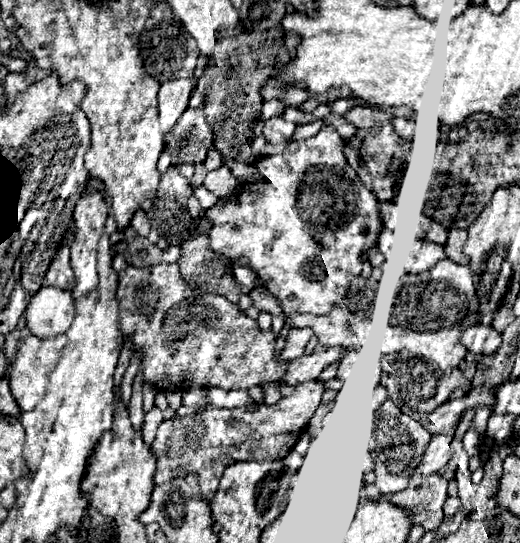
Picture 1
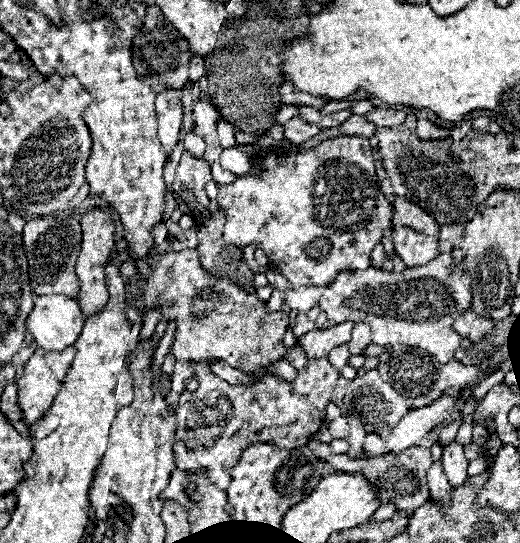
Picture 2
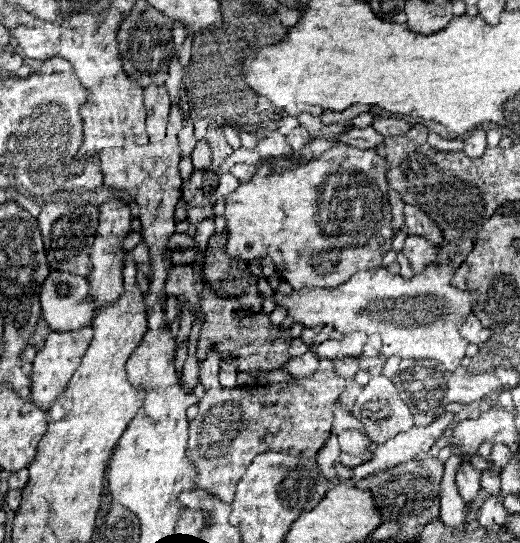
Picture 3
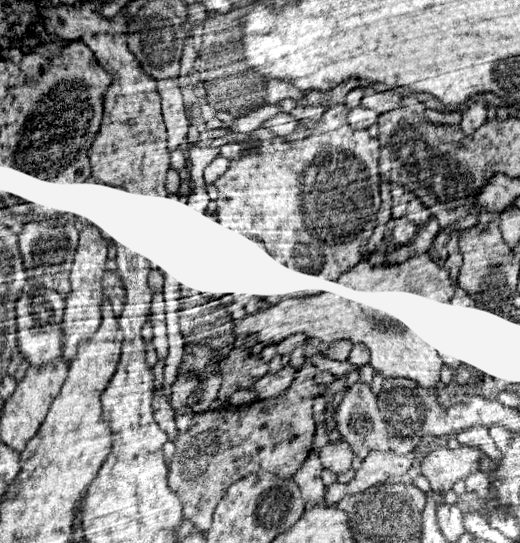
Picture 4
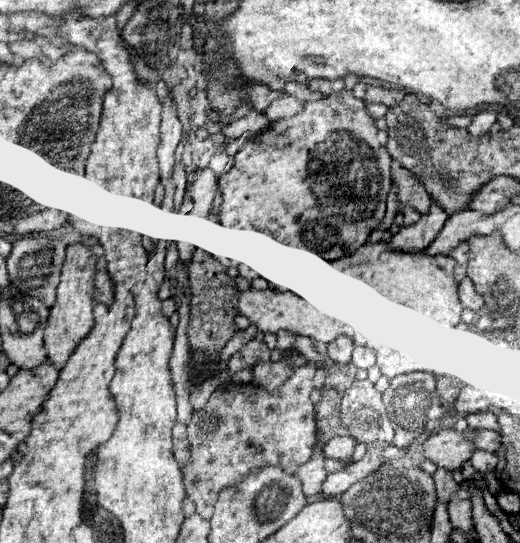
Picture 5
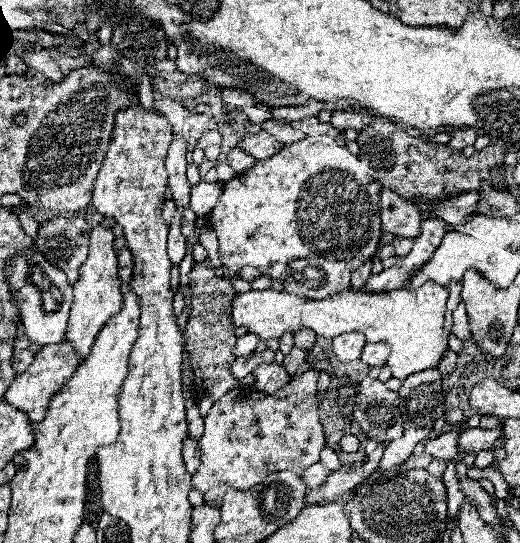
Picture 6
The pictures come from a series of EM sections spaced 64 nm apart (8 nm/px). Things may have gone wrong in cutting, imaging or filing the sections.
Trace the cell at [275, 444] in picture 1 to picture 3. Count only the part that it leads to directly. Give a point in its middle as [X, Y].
[236, 425]

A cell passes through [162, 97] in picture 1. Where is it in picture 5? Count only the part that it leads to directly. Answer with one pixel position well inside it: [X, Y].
[171, 129]

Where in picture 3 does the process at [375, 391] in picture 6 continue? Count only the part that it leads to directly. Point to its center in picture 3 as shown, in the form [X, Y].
[384, 414]

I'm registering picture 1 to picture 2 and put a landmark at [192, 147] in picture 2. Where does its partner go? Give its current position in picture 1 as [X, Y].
[177, 168]

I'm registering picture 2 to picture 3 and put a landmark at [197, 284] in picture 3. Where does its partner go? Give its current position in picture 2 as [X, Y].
[186, 273]

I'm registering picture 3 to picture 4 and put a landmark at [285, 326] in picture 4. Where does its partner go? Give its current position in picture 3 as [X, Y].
[302, 313]

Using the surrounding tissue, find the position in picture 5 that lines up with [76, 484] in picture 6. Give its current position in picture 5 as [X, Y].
[71, 476]

